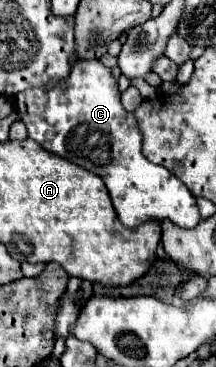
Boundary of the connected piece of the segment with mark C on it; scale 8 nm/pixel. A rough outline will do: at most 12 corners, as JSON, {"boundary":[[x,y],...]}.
{"boundary":[[112,71],[18,93],[30,139],[92,171],[124,227],[200,223],[190,189],[142,155]]}

